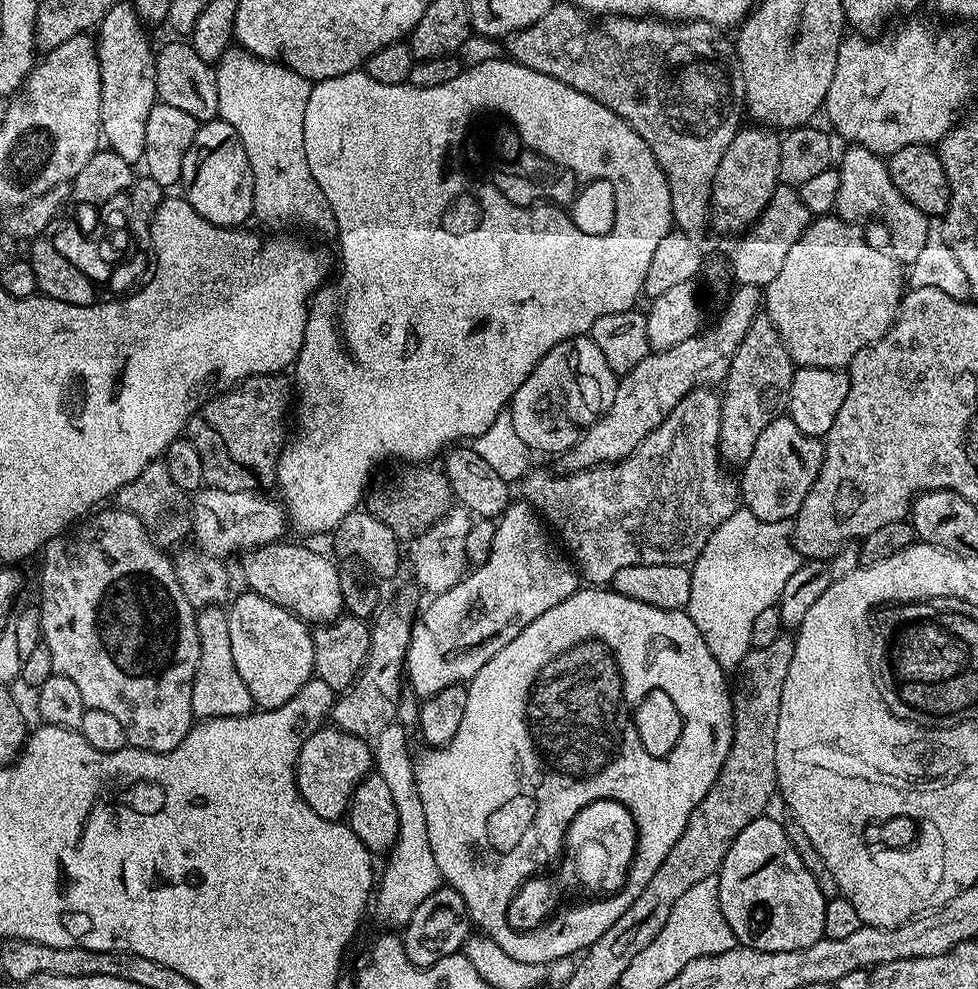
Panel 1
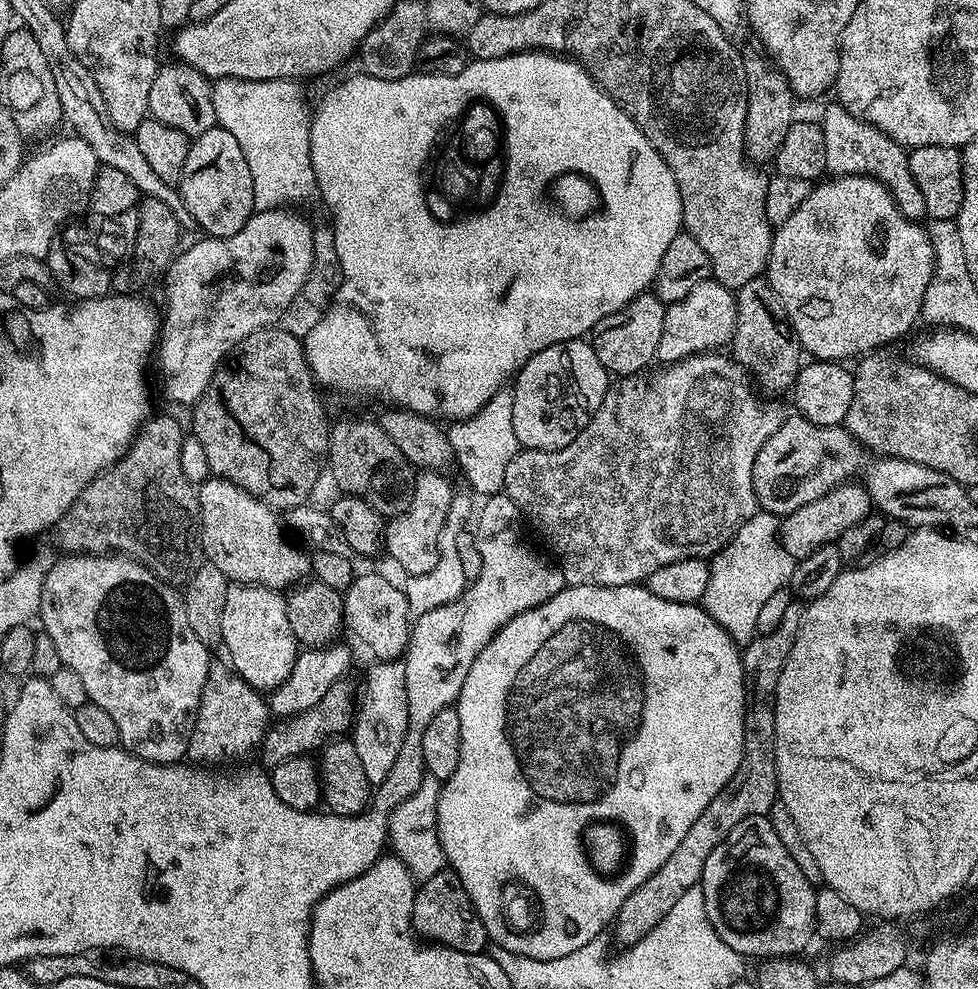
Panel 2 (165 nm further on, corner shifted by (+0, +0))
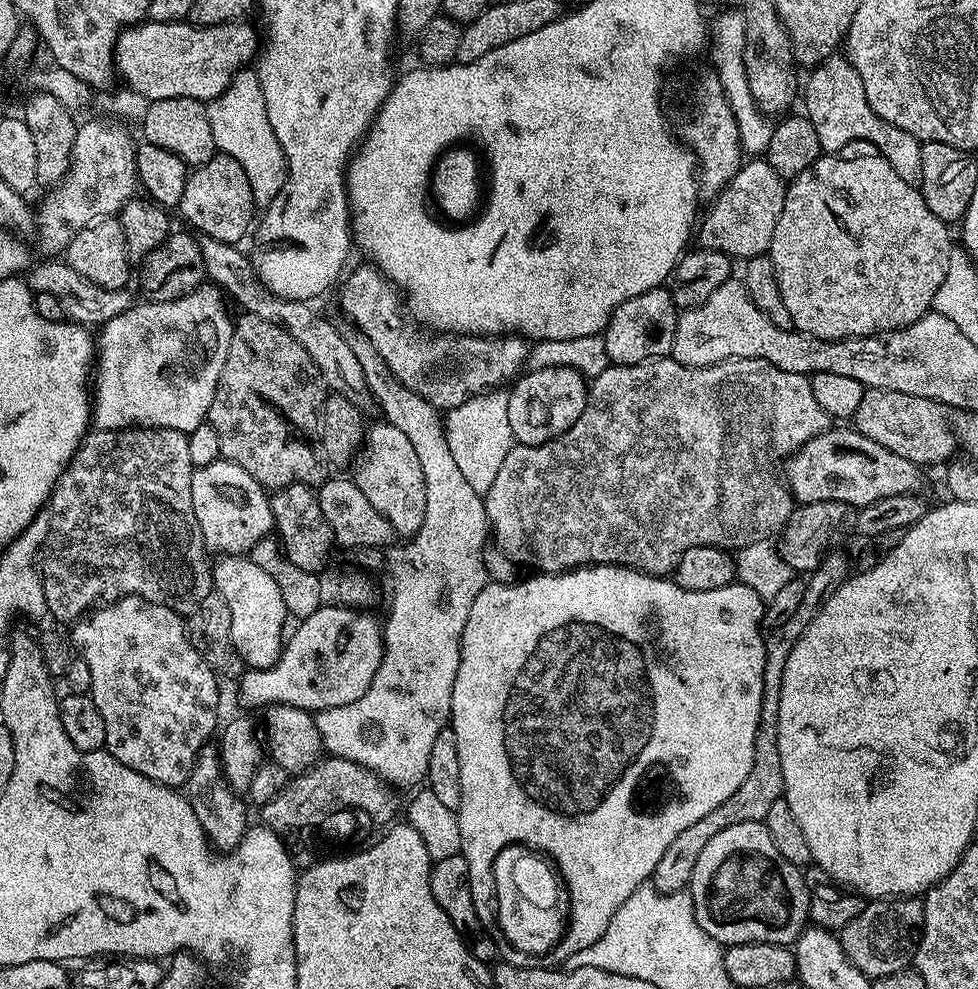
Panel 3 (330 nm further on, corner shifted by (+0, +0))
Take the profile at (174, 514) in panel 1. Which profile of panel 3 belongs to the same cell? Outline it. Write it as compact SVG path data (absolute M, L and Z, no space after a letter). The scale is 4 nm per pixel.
M133 426L114 432L89 431L80 447L76 449L76 453L72 455L72 460L64 469L60 479L56 481L56 487L52 489L50 499L46 504L49 526L46 542L40 547L38 553L38 567L47 615L49 617L52 615L54 619L61 620L65 626L68 626L93 611L97 606L103 605L105 602L119 600L122 596L141 596L155 604L164 604L167 608L173 608L175 612L191 614L202 602L202 598L206 598L214 590L210 553L204 546L202 530L198 526L198 518L194 514L194 498L190 494L193 471L190 462L190 442L187 435L178 430Z

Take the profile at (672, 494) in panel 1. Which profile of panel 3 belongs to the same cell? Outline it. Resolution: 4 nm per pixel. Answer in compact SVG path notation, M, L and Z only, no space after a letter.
M671 358L648 360L644 364L612 364L591 381L586 406L570 430L545 444L516 444L510 454L506 454L494 478L494 486L483 493L490 536L493 541L496 539L495 547L510 557L513 564L529 564L532 570L539 569L544 574L570 572L573 568L598 564L617 564L620 568L645 572L647 576L667 577L675 573L678 558L682 558L690 546L739 550L750 546L750 542L762 542L775 537L790 518L794 501L792 493L781 481L779 484L776 480L764 477L764 468L778 463L780 459L781 463L806 442L810 442L810 438L827 432L829 427L830 417L814 399L811 379L802 374L790 374L790 370L778 370L778 366L765 360L724 360L720 364L711 364L709 368L687 368Z

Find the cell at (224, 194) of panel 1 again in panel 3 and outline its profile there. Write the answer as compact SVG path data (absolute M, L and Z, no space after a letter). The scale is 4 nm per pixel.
M217 154L210 158L210 162L197 164L189 171L178 212L184 215L185 222L189 224L187 227L197 228L200 236L218 238L218 242L236 246L247 234L248 227L251 224L253 227L258 209L250 190L250 178L246 178L246 170L242 170L234 158Z

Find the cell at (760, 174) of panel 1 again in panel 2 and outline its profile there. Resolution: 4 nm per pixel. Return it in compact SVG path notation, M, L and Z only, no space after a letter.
M753 46L748 49L745 47L742 55L746 70L746 86L748 87L746 126L744 127L742 148L749 161L771 161L786 139L786 130L790 130L790 126L797 119L796 103L798 100L792 87L789 86L787 78L759 47Z

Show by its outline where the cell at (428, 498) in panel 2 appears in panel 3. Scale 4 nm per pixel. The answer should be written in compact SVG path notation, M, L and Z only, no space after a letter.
M379 422L367 429L364 443L355 461L354 479L362 494L370 498L374 510L390 522L393 533L400 538L410 538L422 526L426 514L426 478L422 478L422 466L410 438L398 430L398 426Z

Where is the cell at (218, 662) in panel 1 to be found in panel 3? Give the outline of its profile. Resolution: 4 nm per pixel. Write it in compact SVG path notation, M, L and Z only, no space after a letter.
M205 746L196 755L196 765L188 779L186 795L191 800L194 814L198 814L198 822L208 836L208 843L212 845L213 849L227 854L233 848L237 848L244 833L250 827L250 821L248 821L249 805L228 785L228 780L224 777L224 771L220 765L219 751L215 747Z

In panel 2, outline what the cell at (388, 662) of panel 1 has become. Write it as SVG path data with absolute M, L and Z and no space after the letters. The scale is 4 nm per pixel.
M343 679L330 686L330 690L326 690L326 698L310 706L310 710L277 719L264 733L264 739L258 745L258 753L260 752L261 758L265 760L263 763L271 766L295 756L312 754L329 743L330 738L343 737L354 723L354 700L352 704L352 688L348 683L347 679Z

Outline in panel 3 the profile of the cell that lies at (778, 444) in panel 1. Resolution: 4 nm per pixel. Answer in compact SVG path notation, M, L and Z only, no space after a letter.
M832 426L827 432L810 438L810 442L787 457L787 464L786 487L797 505L834 500L845 506L853 504L853 509L859 510L894 494L921 491L921 465L866 438L852 426Z

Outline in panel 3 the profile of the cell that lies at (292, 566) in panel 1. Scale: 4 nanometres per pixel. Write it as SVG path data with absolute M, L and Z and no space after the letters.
M218 459L210 466L192 473L190 494L194 498L194 514L202 530L204 546L212 554L242 556L273 531L272 502L263 485L242 466L226 459Z

